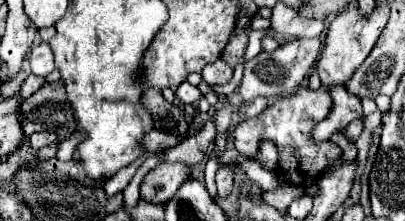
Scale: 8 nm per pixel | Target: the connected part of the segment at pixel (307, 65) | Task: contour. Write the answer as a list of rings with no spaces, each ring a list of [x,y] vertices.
[[[298,38],[282,44],[278,50],[260,52],[256,58],[244,64],[244,78],[240,82],[240,96],[244,100],[254,100],[256,96],[282,96],[294,92],[300,82],[310,74],[316,60],[320,56],[320,40],[318,38]]]

